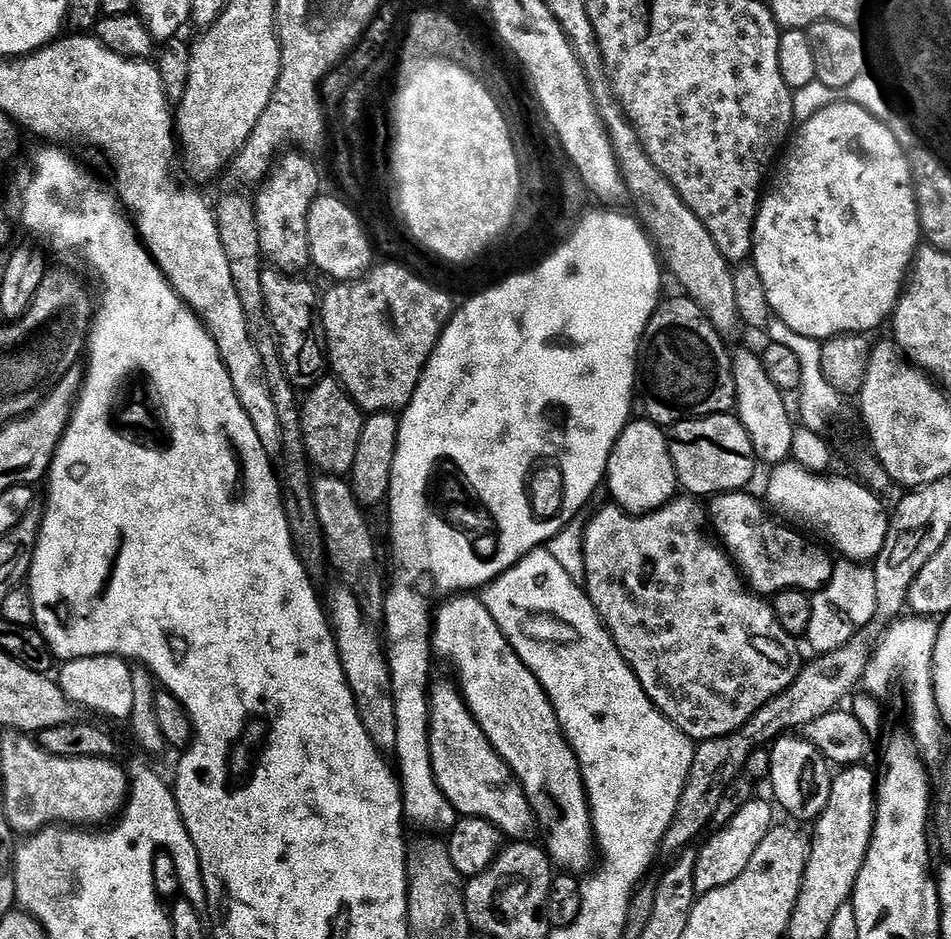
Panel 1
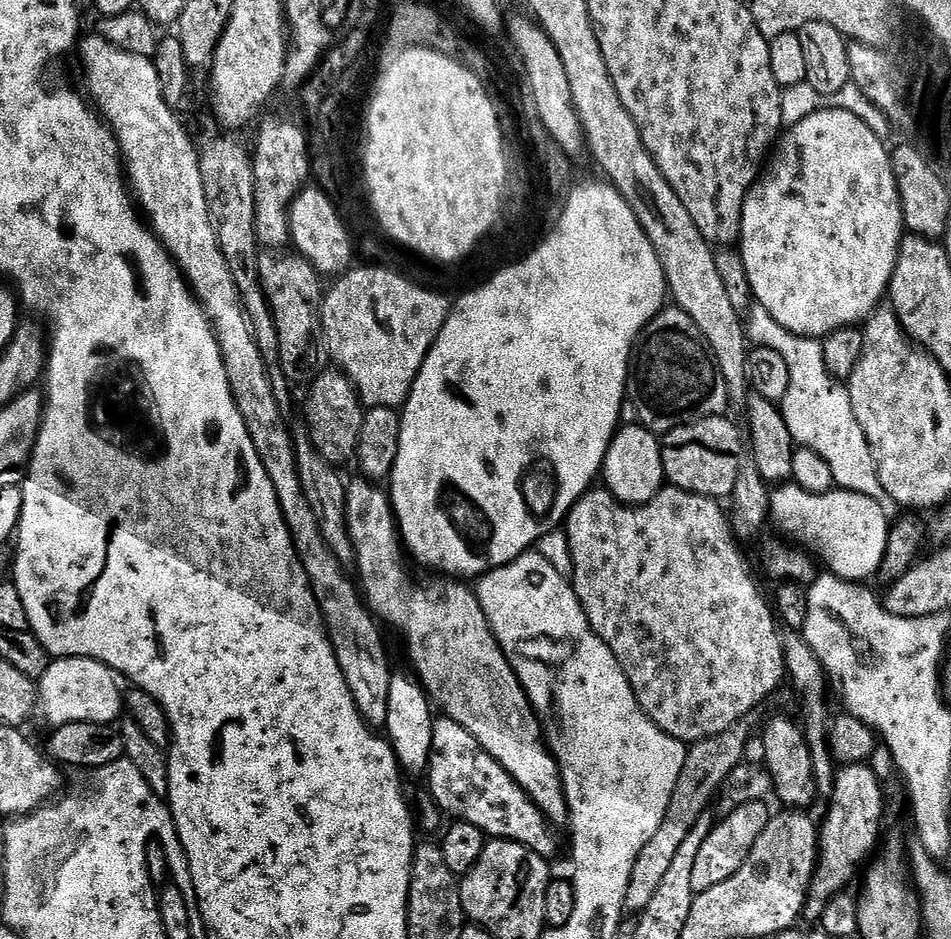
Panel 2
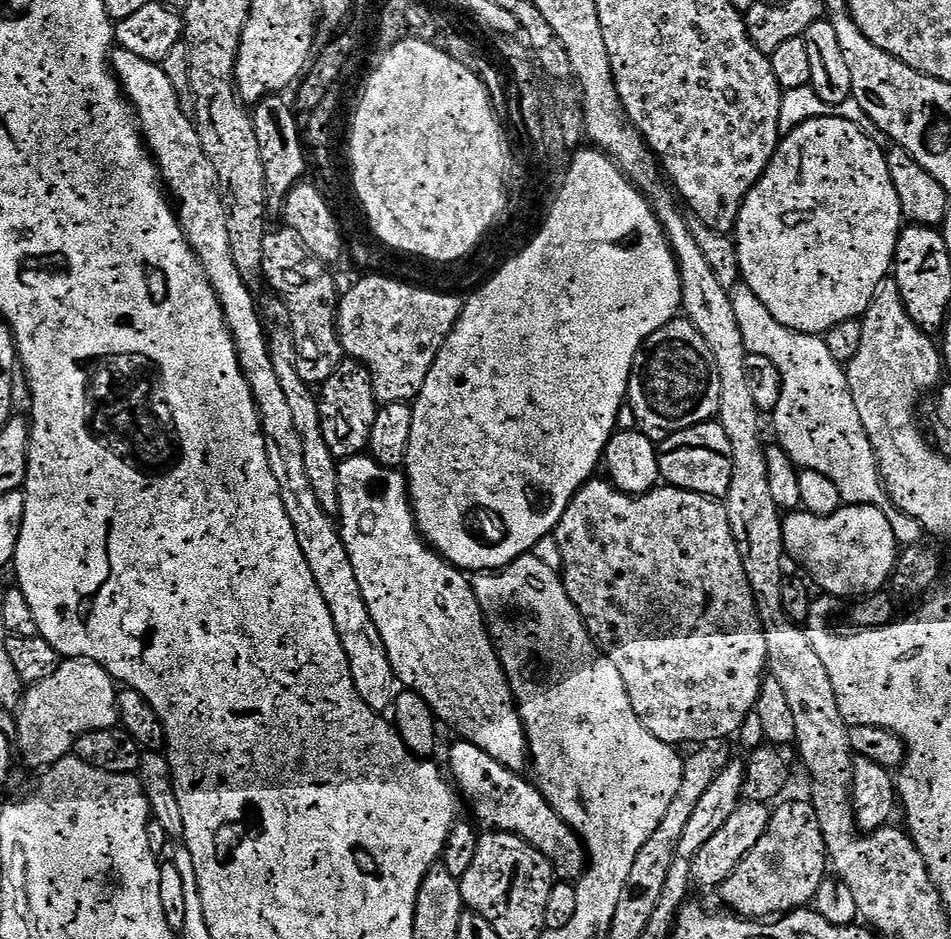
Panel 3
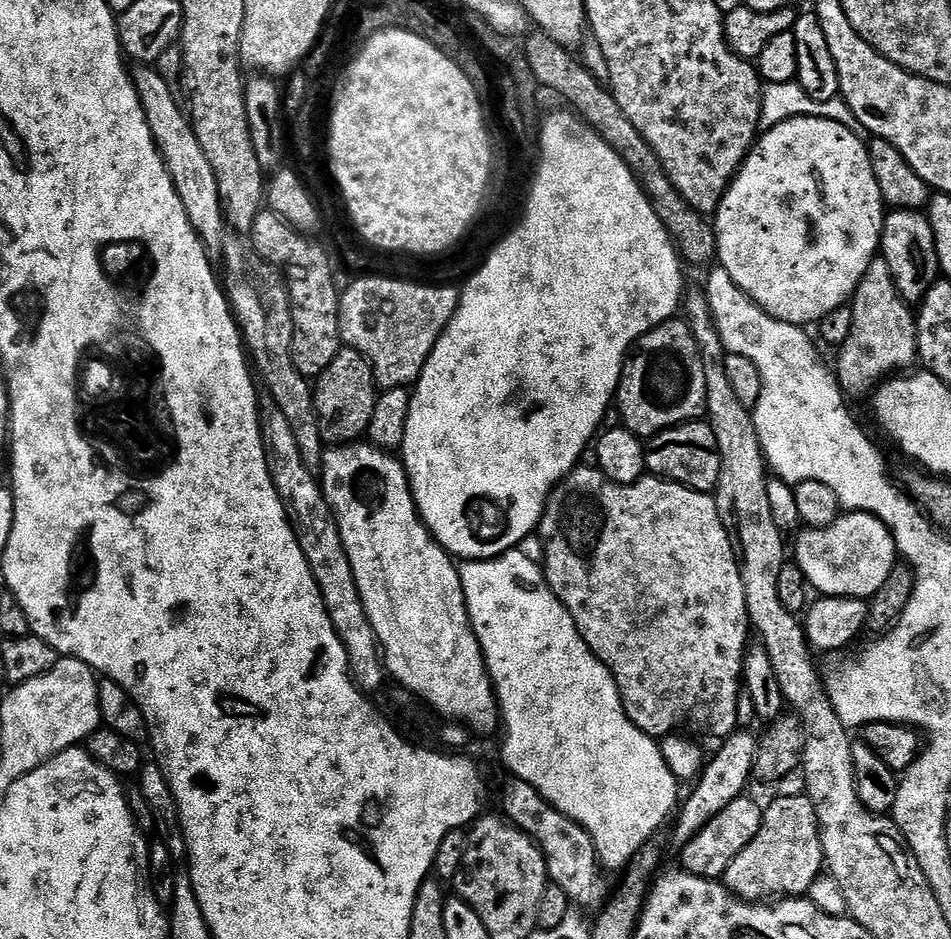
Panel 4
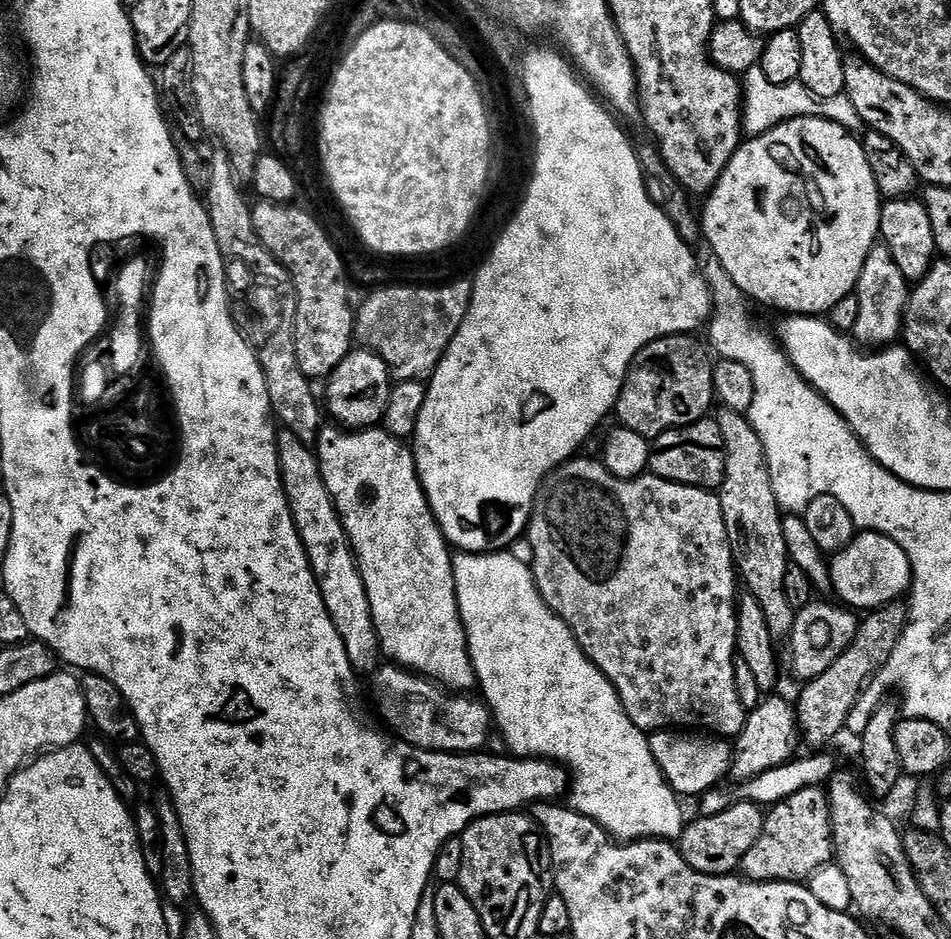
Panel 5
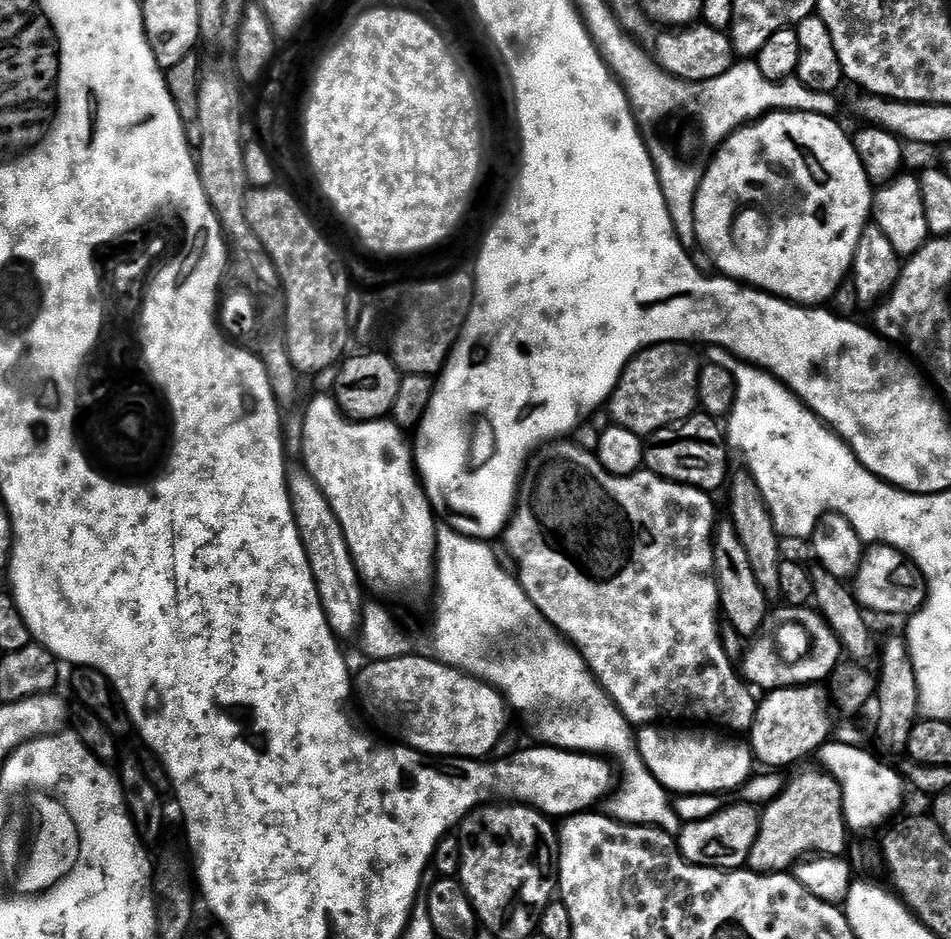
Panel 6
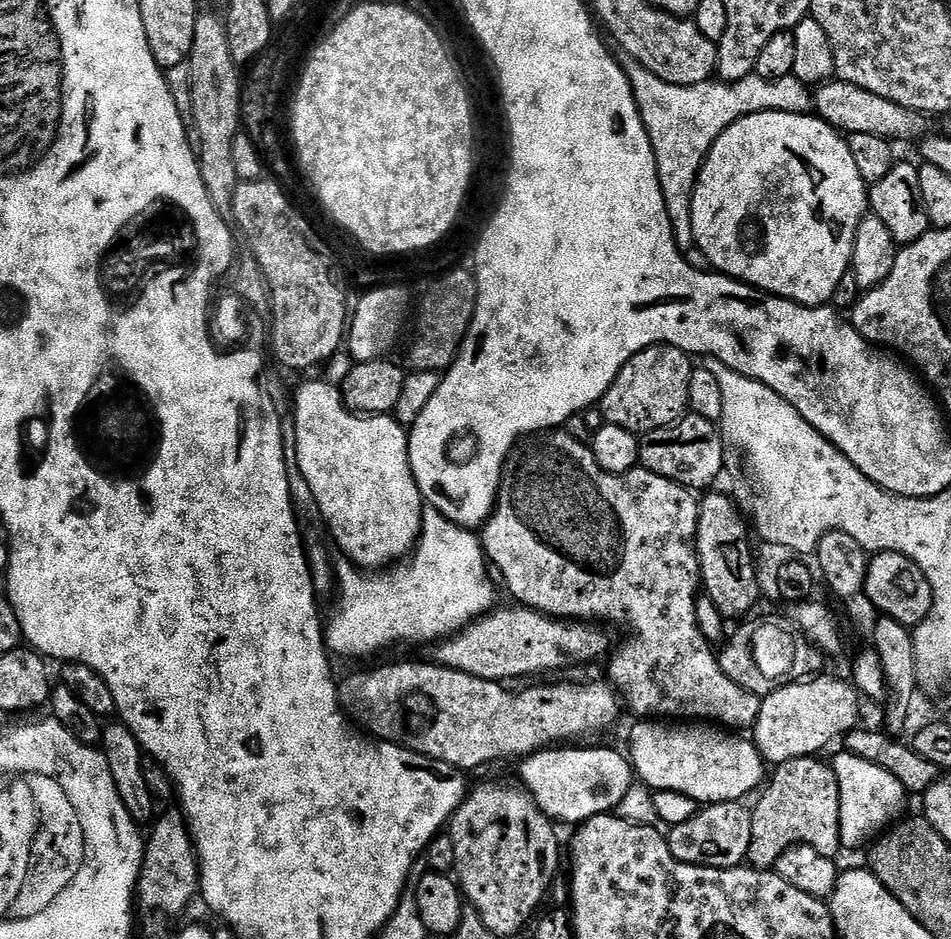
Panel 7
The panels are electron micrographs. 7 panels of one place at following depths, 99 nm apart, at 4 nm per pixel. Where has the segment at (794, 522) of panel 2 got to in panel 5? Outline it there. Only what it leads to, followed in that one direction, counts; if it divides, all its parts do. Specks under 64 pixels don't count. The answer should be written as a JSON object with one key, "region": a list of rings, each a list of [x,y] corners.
{"region":[[[877,532],[856,534],[844,549],[831,557],[830,571],[832,592],[840,595],[839,599],[852,610],[871,610],[883,604],[895,604],[912,586],[912,567],[902,546]]]}

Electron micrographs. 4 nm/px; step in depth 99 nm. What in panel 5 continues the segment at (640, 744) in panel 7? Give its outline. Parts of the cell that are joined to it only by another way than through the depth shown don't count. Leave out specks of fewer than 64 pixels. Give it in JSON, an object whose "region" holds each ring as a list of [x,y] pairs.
{"region":[[[665,730],[648,736],[648,745],[662,774],[681,797],[699,798],[711,792],[732,767],[733,745],[727,739],[705,734],[700,730]]]}

